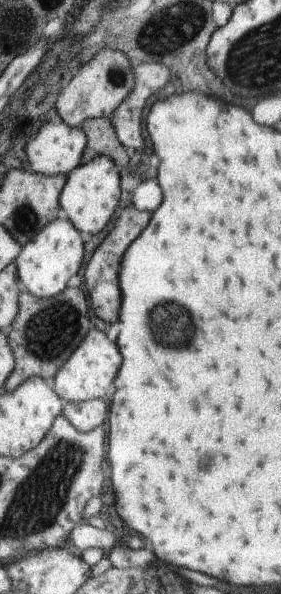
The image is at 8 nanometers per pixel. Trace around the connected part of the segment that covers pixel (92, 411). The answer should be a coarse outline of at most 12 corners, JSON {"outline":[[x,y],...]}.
{"outline":[[103,399],[68,402],[63,414],[80,431],[109,418]]}

